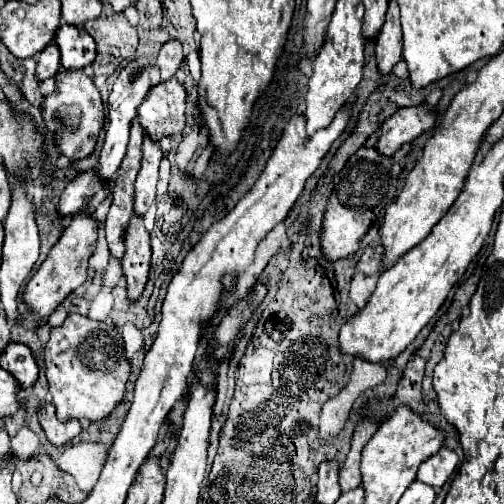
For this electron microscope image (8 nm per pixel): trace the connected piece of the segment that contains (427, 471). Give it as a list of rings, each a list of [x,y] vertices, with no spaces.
[[[440,448],[424,464],[420,464],[416,480],[440,488],[454,474],[456,466],[458,466],[458,454],[450,448]]]

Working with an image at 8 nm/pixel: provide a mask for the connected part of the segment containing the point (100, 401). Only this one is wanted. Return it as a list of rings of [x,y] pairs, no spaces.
[[[68,314],[62,326],[52,328],[50,340],[44,350],[44,364],[56,410],[52,404],[44,404],[40,406],[38,416],[42,430],[46,432],[46,438],[52,446],[64,446],[72,442],[82,430],[78,420],[100,422],[108,418],[124,400],[128,378],[132,374],[130,360],[124,352],[124,340],[118,328],[110,322],[90,320],[82,314]]]

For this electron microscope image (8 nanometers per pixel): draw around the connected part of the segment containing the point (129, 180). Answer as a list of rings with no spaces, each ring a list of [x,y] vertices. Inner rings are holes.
[[[132,120],[130,128],[130,142],[128,152],[120,164],[120,172],[112,182],[112,206],[106,216],[106,240],[114,258],[124,256],[124,230],[132,216],[132,202],[134,202],[134,180],[140,170],[142,160],[142,138],[144,128],[138,120]]]

